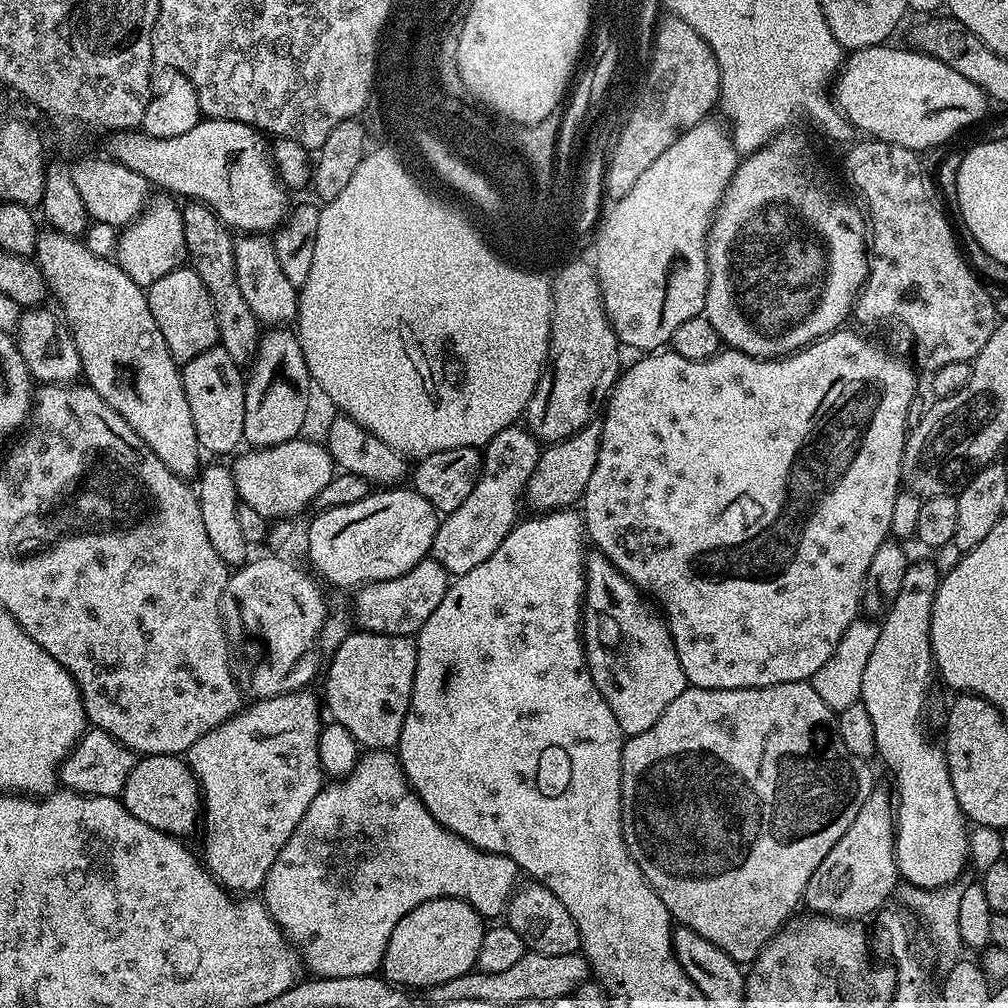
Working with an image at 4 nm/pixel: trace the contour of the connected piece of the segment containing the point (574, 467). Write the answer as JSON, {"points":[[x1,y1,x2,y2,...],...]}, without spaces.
{"points":[[587,424,582,430,570,434,570,438,560,440,556,444,547,445,538,458,538,466,534,466,534,474,530,474,526,504,537,513,555,512,562,508,572,508,583,497,586,485,590,482,590,474,594,474,594,462,598,462,598,446,600,445,600,424]]}

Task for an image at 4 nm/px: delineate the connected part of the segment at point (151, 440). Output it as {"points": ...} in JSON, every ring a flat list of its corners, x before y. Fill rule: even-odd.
{"points":[[41,231,34,259,48,283,49,293,64,307,62,316,72,333,74,346,78,346,80,370,87,387,95,390,98,398,106,401,128,423,130,430,134,430,134,434,162,458,173,474,195,477,202,468,202,449,194,430,194,418,190,418,190,402,186,402,181,369,166,346,166,338,162,338,162,330,158,330,158,322,154,322,154,314,150,314,147,291,134,282,115,259,94,254,83,239,61,232]]}

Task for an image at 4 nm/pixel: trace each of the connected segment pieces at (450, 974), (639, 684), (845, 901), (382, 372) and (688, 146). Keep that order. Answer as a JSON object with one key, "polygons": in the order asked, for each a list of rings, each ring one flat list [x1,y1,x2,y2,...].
{"polygons":[[[438,898,430,902,422,902,422,906,410,910,410,914,406,914,406,918,402,918,402,922,398,922,398,926,394,926,394,934,390,934,390,942,386,946,382,975,391,984,405,990,411,990,411,988,427,990,442,982,450,982,450,978,458,978,476,968,478,950,482,946,485,931,485,921,480,913,475,912,468,905,467,900]],[[599,554,589,555,584,562,582,639,584,657,590,676,594,678,594,686,598,686,602,698,606,698,606,706,614,710,614,718,618,718,618,726,624,731,625,737,650,730,650,726,662,718,662,710,666,710,666,706,670,706,670,702,684,692,684,671,678,662,678,650,674,650,674,638,668,629,667,619,634,582,626,579,606,557]],[[876,786,870,798,862,802,862,810,858,810,854,822,850,822,850,830,846,830,846,834,834,842,830,854,822,858,822,866,810,874,802,904,809,913,817,916,859,921,864,918,860,916,871,917,879,913,891,896,893,899,897,888,894,796,889,789,887,792]],[[380,153,367,163,360,163,352,184,332,207,320,208,318,238,314,238,314,262,310,266,310,278,298,290,296,302,295,331,300,338,300,349,306,358,312,383,320,388,340,407,339,411,358,426,364,427,392,447,398,454,418,461,424,456,438,454,438,450,454,450,458,446,483,449,502,430,513,427,516,420,525,415,528,403,544,375,548,363,548,343,552,333,552,286,535,276,509,271,496,263,481,247,480,241,460,220,449,216,436,204,424,199,417,188,412,187,404,172,392,156]],[[715,118,702,120,681,134,674,142,674,146,670,146,670,150,666,150,666,154,660,155,639,176,638,182,634,182,633,188,630,189,630,194,626,194,622,199,615,201,611,205,612,213,606,218,603,217,598,228,598,231,600,230,600,241,596,244,594,267,596,277,600,279,600,296,604,300,604,309,608,315,608,321,612,324,612,329,615,330,617,338,620,339,621,345,625,349,637,348,637,353,640,354,648,354,653,350,663,349,671,341,674,330,678,330,678,326,682,326,682,322,686,322,686,318,694,318,703,313,706,290,708,289,708,231,712,228,712,218,716,215,717,208,720,207,724,192,728,188,728,183,734,178,736,167,740,161,741,157,736,151,735,142,732,140,729,129,725,125,723,128]]]}

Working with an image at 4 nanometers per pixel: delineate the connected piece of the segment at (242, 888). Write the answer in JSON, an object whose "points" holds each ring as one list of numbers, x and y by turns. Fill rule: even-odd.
{"points":[[312,690,287,692,274,698,257,699,256,704,241,707,222,726,214,726,186,753,189,770,196,776,202,797,202,863,221,886,233,894,256,894,263,889,266,874,274,858,286,846,290,834,302,822,302,814,326,783,319,760,319,736,322,729,322,704]]}

